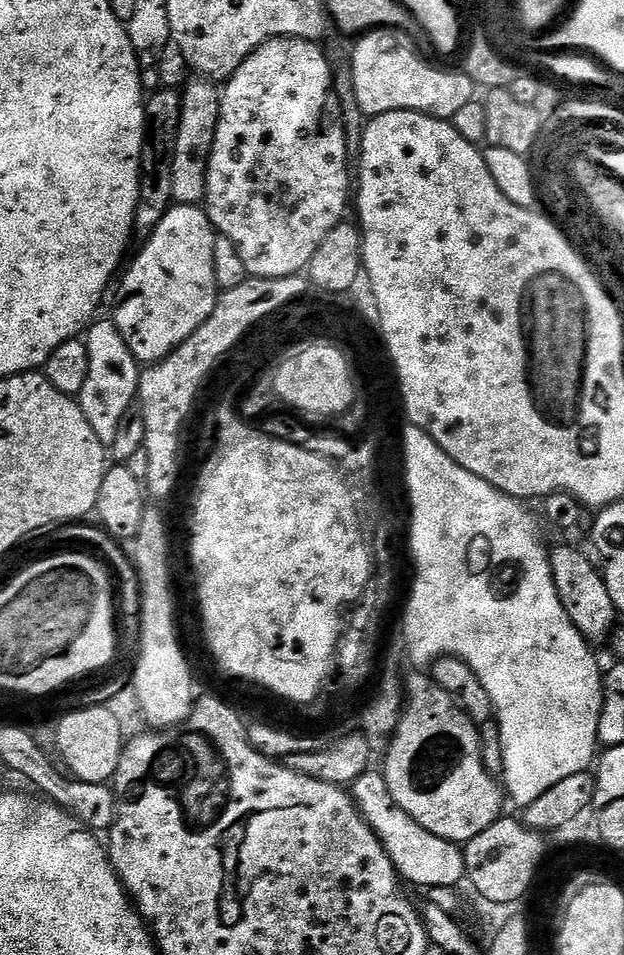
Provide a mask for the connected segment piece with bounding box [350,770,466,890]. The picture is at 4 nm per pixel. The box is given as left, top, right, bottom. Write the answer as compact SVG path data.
M380 770L364 772L350 785L350 795L356 801L356 806L364 815L365 822L372 827L374 834L388 851L393 866L405 881L417 884L423 890L436 887L455 889L461 879L465 879L464 851L461 845L453 840L438 838L438 834L430 834L410 814L395 807L392 795L384 781L384 773Z

